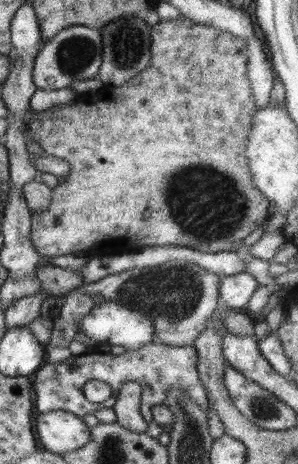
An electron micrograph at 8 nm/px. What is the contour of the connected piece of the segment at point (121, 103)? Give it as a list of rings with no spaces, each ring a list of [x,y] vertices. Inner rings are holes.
[[[181,16],[178,19],[164,21],[160,20],[157,24],[151,26],[151,62],[149,66],[141,71],[137,77],[134,77],[128,81],[128,83],[120,86],[112,86],[108,85],[110,88],[110,93],[98,93],[94,97],[89,96],[81,96],[75,98],[70,104],[60,104],[58,106],[54,106],[54,108],[50,110],[46,110],[44,112],[38,113],[37,119],[30,120],[30,124],[25,125],[26,128],[30,129],[30,133],[32,133],[32,137],[34,137],[34,142],[37,142],[42,149],[44,149],[47,155],[62,159],[66,161],[68,165],[70,165],[70,174],[66,177],[65,183],[60,183],[56,187],[53,188],[53,196],[51,199],[51,204],[42,212],[42,213],[32,213],[32,223],[30,226],[30,239],[32,241],[33,247],[36,249],[36,252],[40,255],[44,255],[46,257],[56,257],[60,255],[68,255],[68,254],[76,254],[76,251],[86,252],[86,250],[94,249],[94,247],[98,247],[98,245],[112,245],[112,251],[116,251],[116,249],[120,249],[120,251],[128,251],[128,247],[164,247],[164,246],[181,246],[186,248],[191,248],[194,250],[199,250],[204,253],[221,253],[221,251],[232,252],[237,250],[241,245],[243,245],[244,238],[248,237],[259,227],[259,225],[266,225],[271,216],[271,206],[269,201],[264,197],[264,194],[255,187],[254,179],[252,179],[252,173],[250,169],[248,169],[248,159],[244,157],[244,153],[246,152],[246,140],[248,140],[248,134],[252,132],[252,119],[253,116],[259,111],[258,105],[255,103],[255,98],[253,97],[253,91],[251,88],[250,80],[247,76],[247,43],[246,40],[240,39],[227,31],[222,29],[216,29],[212,26],[200,25],[199,22],[193,22],[185,17]],[[90,100],[98,101],[104,105],[104,107],[100,107],[104,113],[108,113],[110,117],[114,117],[114,119],[110,119],[110,127],[114,129],[112,131],[112,135],[108,135],[108,119],[92,119],[90,117]]]

